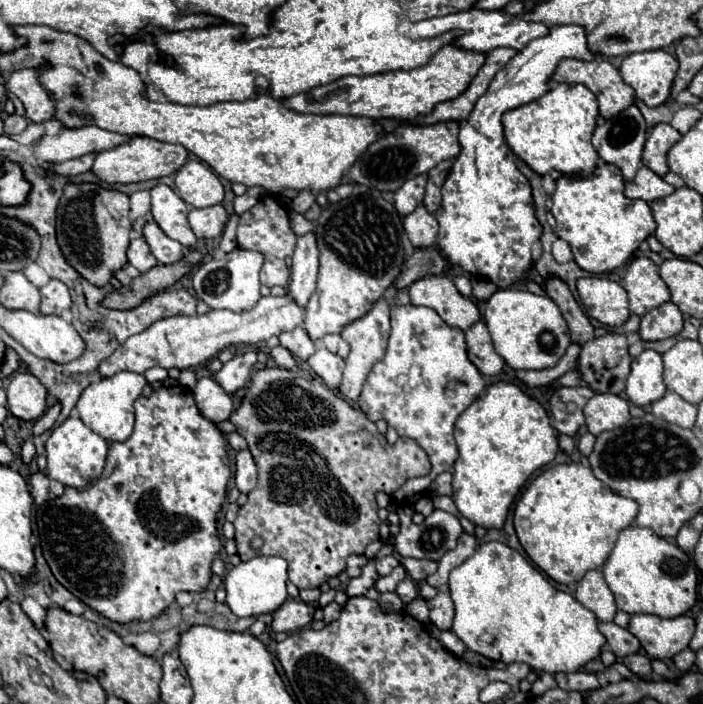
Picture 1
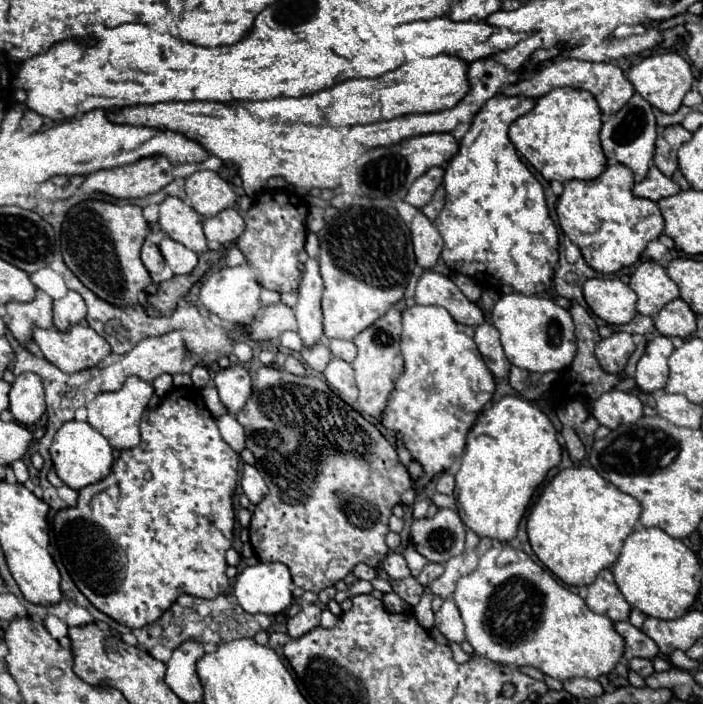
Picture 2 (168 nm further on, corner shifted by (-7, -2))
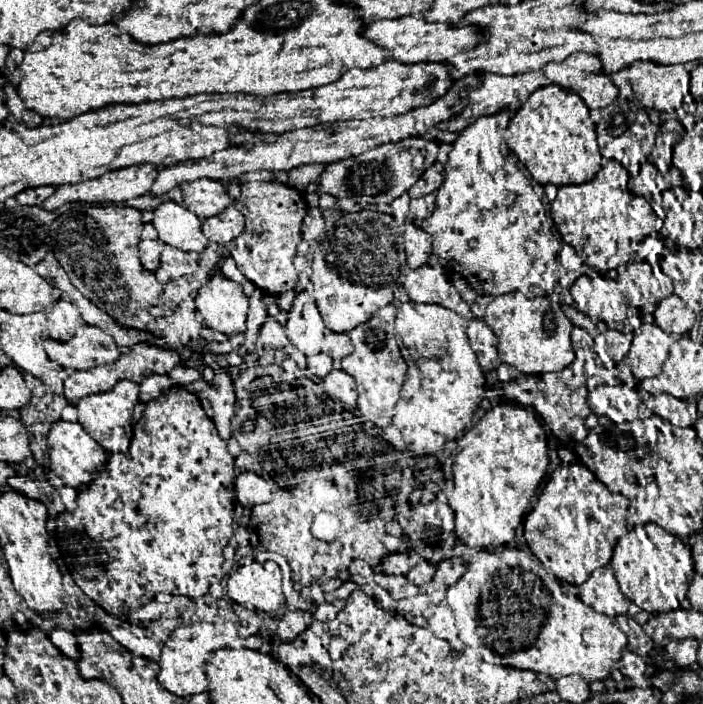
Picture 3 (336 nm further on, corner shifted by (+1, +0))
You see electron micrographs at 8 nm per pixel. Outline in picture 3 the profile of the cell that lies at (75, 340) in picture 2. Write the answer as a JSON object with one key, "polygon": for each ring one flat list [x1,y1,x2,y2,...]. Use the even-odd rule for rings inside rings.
{"polygon":[[89,324,79,326,75,336,67,342,45,338,41,346,49,358,49,364,61,370,89,370,113,362,119,354,113,338]]}

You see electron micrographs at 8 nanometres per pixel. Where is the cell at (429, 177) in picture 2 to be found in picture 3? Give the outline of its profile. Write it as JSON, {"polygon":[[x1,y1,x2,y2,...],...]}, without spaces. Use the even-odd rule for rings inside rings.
{"polygon":[[433,162,427,170,423,170,423,174,411,184,411,188,407,190,407,196,413,200,413,198,419,198,419,196,425,196,429,192,433,192,439,182,441,182,441,172,443,172,443,164,441,162]]}

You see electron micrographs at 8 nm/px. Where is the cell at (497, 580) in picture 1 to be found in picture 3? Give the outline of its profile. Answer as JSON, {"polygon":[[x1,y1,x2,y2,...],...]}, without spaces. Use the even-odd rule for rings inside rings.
{"polygon":[[501,546,481,550,467,566,463,578,447,588,445,604,453,612,457,640,463,648,473,648,487,664,529,670,553,680,571,674,579,674,585,682,604,680,610,676,627,644,625,634,611,618,587,608,579,596,569,594,555,576,547,574,533,556,517,548]]}

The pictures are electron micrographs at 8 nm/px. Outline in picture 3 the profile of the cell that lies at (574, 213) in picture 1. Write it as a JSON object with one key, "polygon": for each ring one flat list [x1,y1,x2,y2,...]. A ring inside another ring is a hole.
{"polygon":[[607,160,593,180,559,186,559,192,550,204,549,214,555,220,561,240,567,242,579,254,583,264,595,272,607,272,627,262,635,256,637,246,663,224,649,202,627,188,627,182,627,170,619,162]]}

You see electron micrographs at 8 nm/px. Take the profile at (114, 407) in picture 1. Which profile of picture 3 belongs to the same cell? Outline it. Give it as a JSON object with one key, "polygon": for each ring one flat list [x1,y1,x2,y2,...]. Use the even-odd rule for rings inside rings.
{"polygon":[[121,380,109,392,87,396,87,398,79,400,75,404,77,422,83,426,83,430,87,430,89,438,97,446,103,446,103,450,107,450,109,454,127,452,129,450,129,442,131,442,131,434,133,434,133,410,138,402,139,386,135,386,129,380]]}

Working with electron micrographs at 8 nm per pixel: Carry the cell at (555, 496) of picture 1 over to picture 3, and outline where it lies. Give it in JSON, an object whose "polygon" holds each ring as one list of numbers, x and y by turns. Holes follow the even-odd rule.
{"polygon":[[581,462,561,464,545,484,531,514,527,514,523,532,529,550,545,572,553,574,559,582,583,584,595,568,609,564,617,540,627,532,627,508,629,500,607,490,587,466]]}

